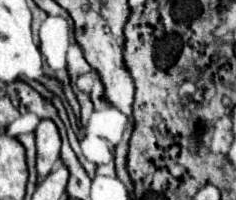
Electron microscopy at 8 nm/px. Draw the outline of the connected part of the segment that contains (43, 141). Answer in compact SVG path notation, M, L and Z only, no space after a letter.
M41 120L35 130L35 142L37 142L37 172L39 180L43 180L53 164L59 160L61 150L61 136L53 120Z

